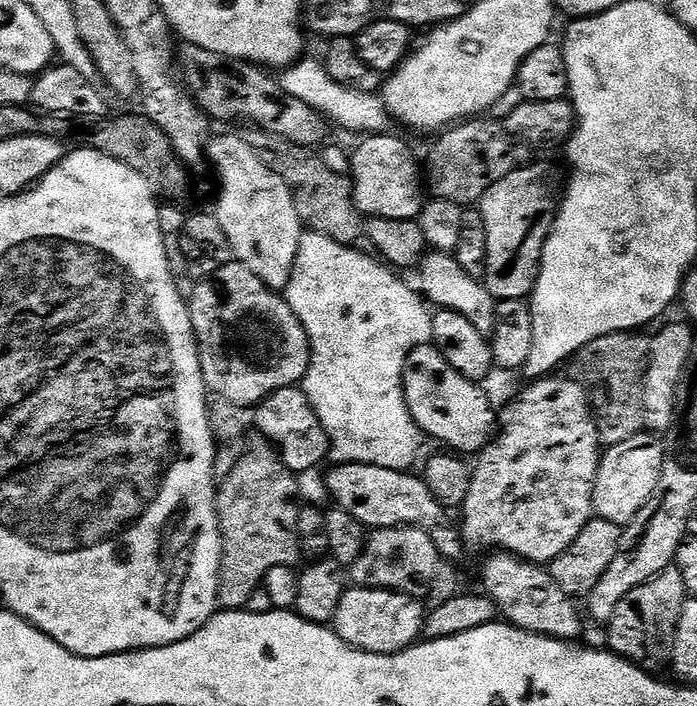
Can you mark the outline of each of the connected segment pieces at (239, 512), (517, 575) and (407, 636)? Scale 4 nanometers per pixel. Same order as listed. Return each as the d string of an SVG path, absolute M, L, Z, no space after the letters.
M267 442L249 443L238 466L223 477L216 494L216 513L220 519L220 594L218 604L224 610L240 610L250 594L261 587L266 570L274 566L291 568L302 560L298 538L297 477L280 461L280 453Z
M497 551L484 564L480 576L484 579L486 594L496 604L497 613L514 628L521 628L523 632L533 632L539 636L549 636L555 640L576 642L580 636L580 612L576 609L577 601L567 596L562 590L558 590L558 582L554 582L551 571L547 567L531 564L528 560L510 552Z
M352 586L342 594L342 602L338 602L334 630L351 648L390 656L394 652L403 652L421 639L425 615L425 605L417 597L385 588Z

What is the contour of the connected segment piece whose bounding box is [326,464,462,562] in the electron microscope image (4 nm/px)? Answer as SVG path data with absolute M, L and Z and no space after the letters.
M336 464L327 469L327 495L337 509L357 519L365 529L417 528L432 539L441 557L456 562L462 549L462 540L457 529L448 524L449 513L430 494L426 482L411 471L386 470L386 466L369 464Z

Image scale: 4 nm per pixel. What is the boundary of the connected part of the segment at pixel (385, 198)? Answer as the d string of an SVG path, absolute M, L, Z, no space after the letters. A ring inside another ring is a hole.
M383 132L369 135L351 155L350 179L355 206L361 215L371 218L417 219L424 205L422 174L410 156L407 144Z

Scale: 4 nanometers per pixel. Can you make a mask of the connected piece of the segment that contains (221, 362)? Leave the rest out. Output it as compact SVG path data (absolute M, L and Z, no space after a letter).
M239 262L222 266L213 276L201 279L197 284L200 285L190 295L188 312L196 332L196 347L200 349L204 383L215 395L235 404L255 406L270 394L283 388L295 388L303 381L310 366L312 342L279 291L267 288Z

